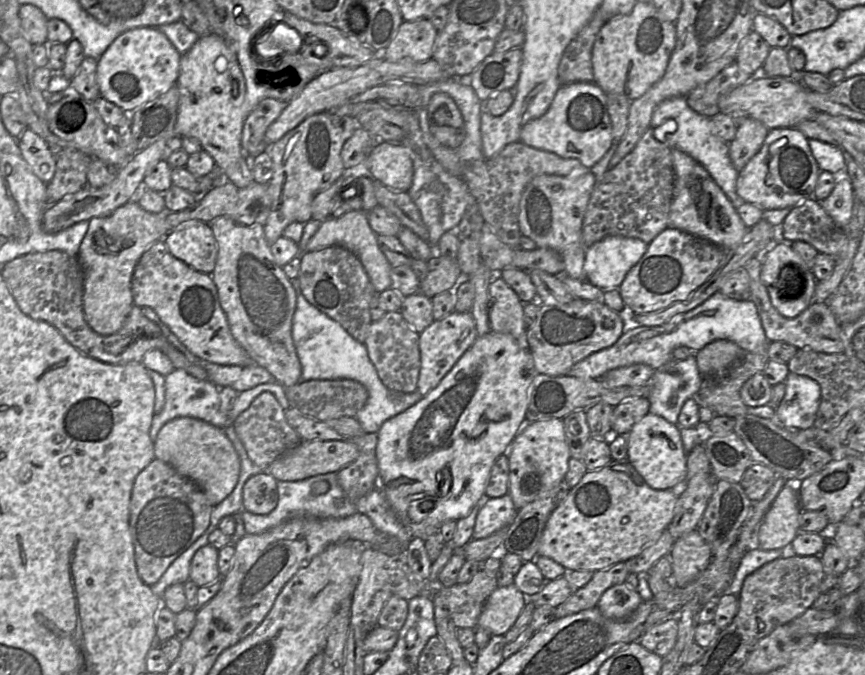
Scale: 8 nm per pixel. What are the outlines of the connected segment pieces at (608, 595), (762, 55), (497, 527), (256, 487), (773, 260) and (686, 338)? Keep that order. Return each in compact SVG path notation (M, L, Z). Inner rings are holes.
M623 583L607 589L599 599L597 608L606 618L623 620L629 617L642 601L635 589L630 589Z
M751 31L741 44L735 61L738 66L751 75L760 73L771 47L755 31Z
M509 493L496 498L483 498L472 538L483 539L507 528L513 523L517 512Z
M268 472L250 477L243 486L243 510L257 515L267 515L278 504L277 480Z
M774 242L761 254L761 265L761 282L768 291L772 305L781 315L794 318L813 302L817 280L789 243Z
M717 291L693 310L679 315L662 326L627 330L611 347L593 353L575 364L568 376L583 379L602 379L611 370L634 364L645 364L658 370L673 360L673 351L685 346L700 351L716 340L736 343L744 352L757 353L768 349L770 341L765 335L756 305L751 300L735 300Z

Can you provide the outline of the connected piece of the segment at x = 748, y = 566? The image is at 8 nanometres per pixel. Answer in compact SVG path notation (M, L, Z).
M755 545L751 547L741 559L725 592L738 597L745 578L763 565L781 558L784 551L787 549L762 550Z

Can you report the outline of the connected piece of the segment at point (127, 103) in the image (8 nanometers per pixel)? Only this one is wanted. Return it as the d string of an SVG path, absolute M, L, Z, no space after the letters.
M137 27L122 32L98 59L97 83L100 95L125 112L133 112L175 86L181 55L156 27Z

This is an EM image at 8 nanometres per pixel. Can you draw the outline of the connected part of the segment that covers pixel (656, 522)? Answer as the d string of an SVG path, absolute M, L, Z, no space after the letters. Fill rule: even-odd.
M627 458L587 471L551 513L538 556L553 559L567 571L596 572L626 562L658 541L673 520L678 496L679 489L652 489Z

